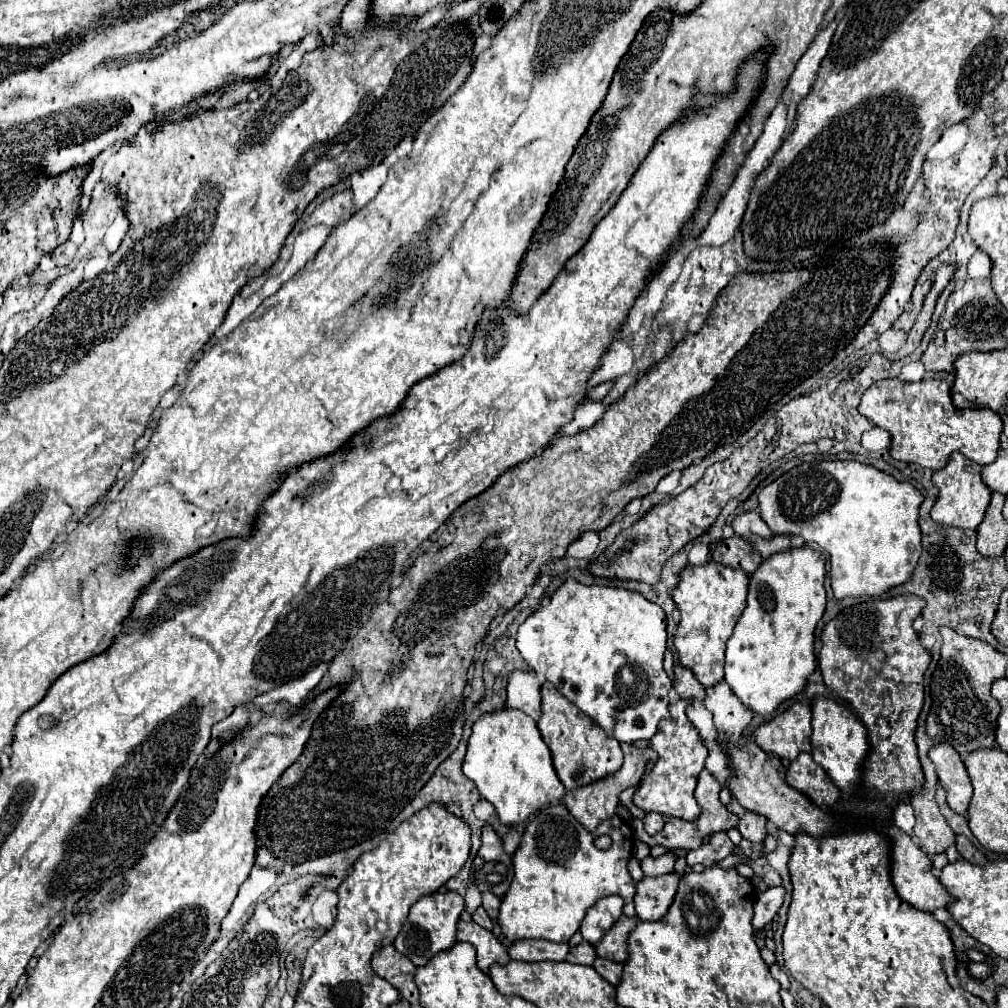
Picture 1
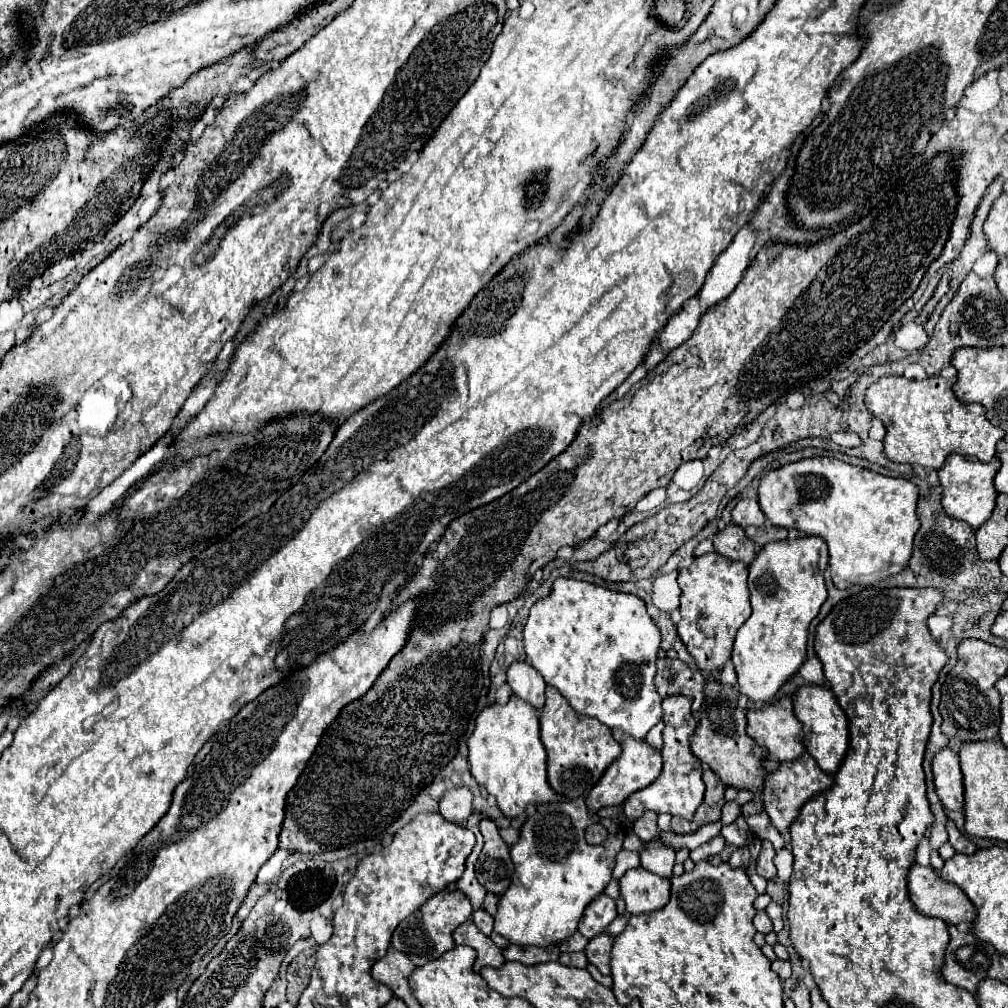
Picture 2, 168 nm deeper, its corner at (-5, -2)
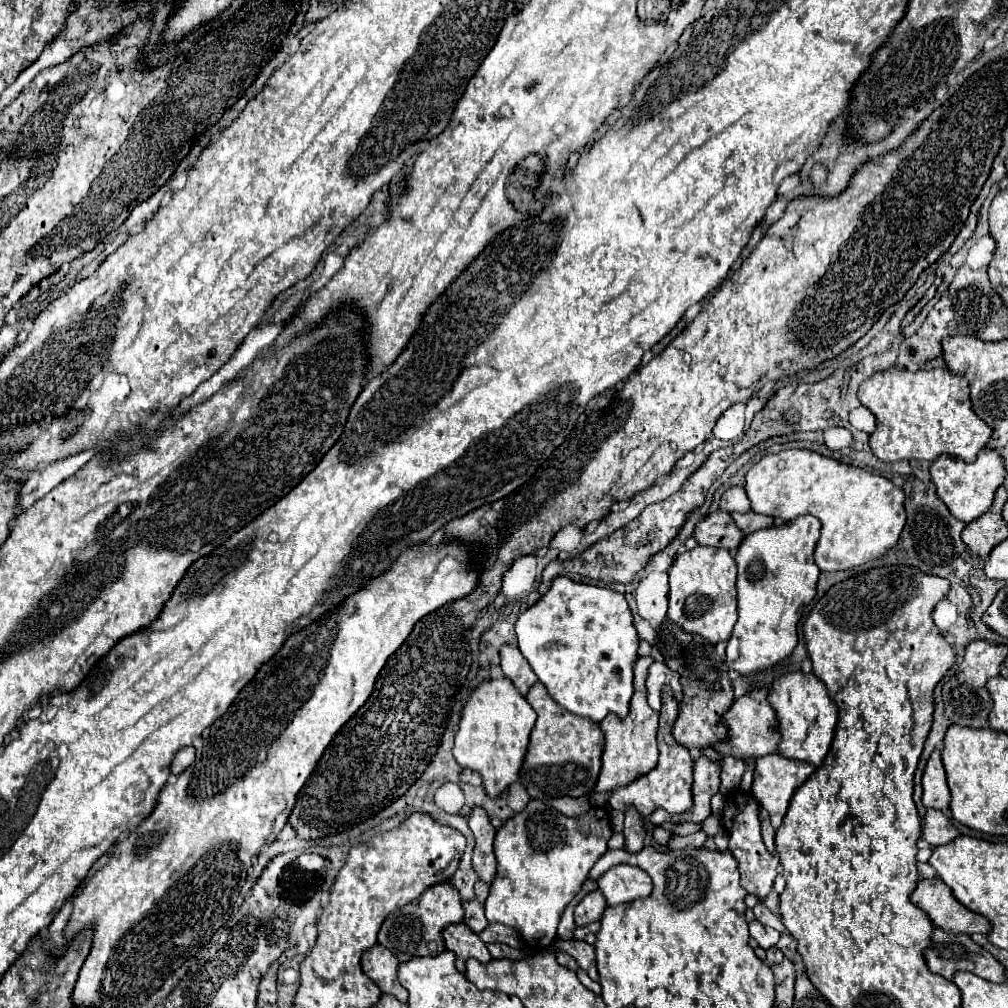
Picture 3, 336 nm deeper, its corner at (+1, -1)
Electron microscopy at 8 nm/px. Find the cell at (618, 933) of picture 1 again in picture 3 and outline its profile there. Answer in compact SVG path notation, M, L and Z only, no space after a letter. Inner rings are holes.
M556 940L554 944L554 950L560 950L560 952L568 952L570 956L574 956L574 960L578 962L578 966L582 970L588 972L588 976L598 982L598 972L596 972L596 954L594 954L594 946L582 942L582 940L570 940L570 942L564 942L564 940Z

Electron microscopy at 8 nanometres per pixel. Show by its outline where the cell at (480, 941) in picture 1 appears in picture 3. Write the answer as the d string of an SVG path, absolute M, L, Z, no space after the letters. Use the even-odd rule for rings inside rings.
M450 924L442 932L446 950L456 954L456 970L464 972L464 964L468 958L476 958L480 962L488 962L492 956L486 944L468 928L468 924Z

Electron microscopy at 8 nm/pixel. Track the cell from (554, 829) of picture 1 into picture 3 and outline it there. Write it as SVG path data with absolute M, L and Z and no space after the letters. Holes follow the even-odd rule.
M530 800L522 812L506 820L496 832L496 878L490 884L490 894L484 902L488 922L500 922L518 930L530 948L548 948L548 944L556 938L556 928L564 908L580 892L580 886L586 882L594 862L606 852L606 842L610 836L610 816L604 808L592 808L582 816L568 818L552 806L546 806L542 800Z

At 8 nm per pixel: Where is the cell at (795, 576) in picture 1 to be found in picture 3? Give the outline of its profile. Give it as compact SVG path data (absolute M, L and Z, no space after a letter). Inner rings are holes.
M810 514L744 536L736 552L738 620L726 648L728 668L750 676L792 654L802 610L816 596L820 570L814 562L814 548L818 538L820 520Z

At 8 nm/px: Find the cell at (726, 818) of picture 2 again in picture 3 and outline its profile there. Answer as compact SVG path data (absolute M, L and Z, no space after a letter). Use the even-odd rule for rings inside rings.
M760 688L760 690L752 690L746 692L740 698L734 698L730 710L722 716L722 724L728 730L728 740L722 742L714 742L714 750L720 754L728 754L734 758L760 758L766 754L774 754L774 750L778 748L780 742L780 732L778 732L778 722L776 722L776 712L774 708L768 704L766 700L768 690Z

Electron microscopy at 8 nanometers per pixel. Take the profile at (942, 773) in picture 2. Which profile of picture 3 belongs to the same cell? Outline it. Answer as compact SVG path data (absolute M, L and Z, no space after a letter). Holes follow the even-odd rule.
M934 750L930 754L930 760L926 764L924 776L922 776L922 804L926 808L936 808L942 812L948 812L950 804L950 790L946 784L946 772L942 766L940 750Z

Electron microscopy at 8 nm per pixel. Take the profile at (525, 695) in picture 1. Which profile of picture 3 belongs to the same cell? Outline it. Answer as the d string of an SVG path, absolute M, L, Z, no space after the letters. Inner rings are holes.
M502 646L500 648L500 668L504 672L506 678L510 678L514 682L514 686L526 694L530 690L530 686L538 680L534 670L530 668L530 664L526 662L526 658L522 656L522 652L518 650L518 646Z

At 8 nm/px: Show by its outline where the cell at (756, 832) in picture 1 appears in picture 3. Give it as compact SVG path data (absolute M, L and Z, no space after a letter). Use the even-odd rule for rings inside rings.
M762 810L762 838L764 838L764 844L766 844L766 848L774 854L776 852L776 846L774 846L774 828L772 828L772 824L770 824L770 820L768 820L768 814Z

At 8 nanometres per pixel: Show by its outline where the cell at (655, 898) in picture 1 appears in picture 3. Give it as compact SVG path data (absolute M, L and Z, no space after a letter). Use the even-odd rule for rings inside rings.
M618 864L598 878L598 890L602 890L610 906L616 906L650 896L652 880L644 870L636 866Z

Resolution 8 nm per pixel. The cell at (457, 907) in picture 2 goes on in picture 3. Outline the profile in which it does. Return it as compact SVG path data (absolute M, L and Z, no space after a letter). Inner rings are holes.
M442 882L436 886L430 886L420 898L414 902L394 910L382 924L378 932L378 944L386 946L390 952L396 954L400 962L410 960L412 956L438 956L444 952L442 942L442 930L448 924L462 922L464 910L462 910L462 896L450 882Z

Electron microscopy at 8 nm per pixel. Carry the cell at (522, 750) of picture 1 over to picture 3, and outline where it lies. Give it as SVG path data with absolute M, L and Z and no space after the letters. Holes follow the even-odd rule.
M504 676L498 680L484 680L476 686L476 690L470 692L470 698L462 710L460 728L456 732L454 758L462 768L470 768L482 774L482 782L490 798L496 798L512 782L518 782L518 772L534 722L536 712Z

